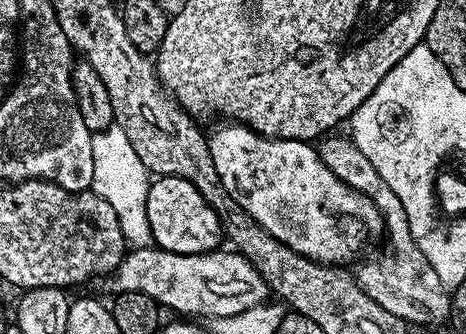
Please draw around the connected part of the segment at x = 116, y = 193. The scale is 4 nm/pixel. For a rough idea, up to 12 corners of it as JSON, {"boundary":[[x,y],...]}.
{"boundary":[[125,131],[91,138],[96,193],[128,246],[152,244],[153,180]]}

